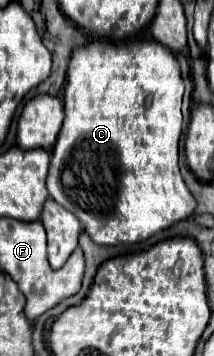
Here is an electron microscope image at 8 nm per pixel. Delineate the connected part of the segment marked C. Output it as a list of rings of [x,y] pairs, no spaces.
[[[91,41],[69,57],[69,69],[67,69],[67,81],[63,91],[63,103],[65,103],[65,121],[59,131],[57,143],[53,147],[55,155],[51,153],[51,165],[47,173],[47,191],[53,201],[63,205],[67,211],[71,211],[83,225],[83,229],[89,233],[89,237],[99,245],[117,245],[117,243],[139,243],[149,239],[151,235],[171,227],[173,223],[187,219],[193,215],[197,201],[187,189],[181,171],[179,171],[179,137],[181,137],[181,95],[183,95],[183,79],[181,69],[175,59],[175,55],[163,47],[157,45],[157,41],[123,41],[123,43],[111,43],[111,41]]]

